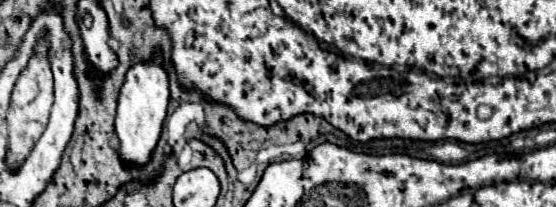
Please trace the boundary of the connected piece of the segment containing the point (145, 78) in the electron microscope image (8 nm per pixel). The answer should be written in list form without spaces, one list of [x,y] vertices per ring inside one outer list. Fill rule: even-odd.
[[[155,56],[147,64],[135,64],[129,68],[125,84],[119,94],[117,118],[115,118],[115,134],[121,142],[119,158],[125,168],[143,168],[151,162],[151,154],[159,142],[163,122],[167,118],[169,104],[169,80],[161,64],[161,56]]]

